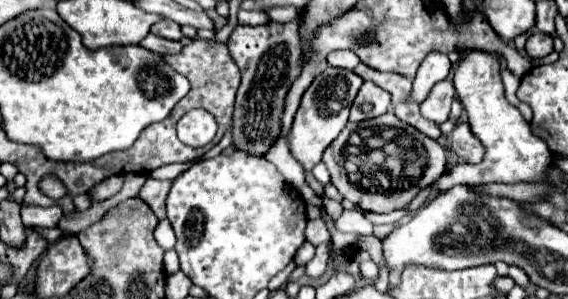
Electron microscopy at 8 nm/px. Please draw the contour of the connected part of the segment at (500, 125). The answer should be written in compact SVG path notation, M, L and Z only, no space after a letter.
M467 51L455 71L453 71L453 85L457 91L459 101L463 103L471 131L479 141L483 141L483 147L487 149L485 159L479 165L455 165L449 169L441 179L438 179L435 185L429 185L410 202L409 207L395 210L389 215L377 215L377 213L365 213L365 219L369 219L373 225L385 225L385 223L395 223L397 219L405 217L410 212L417 211L425 201L428 201L428 195L432 188L438 190L449 189L451 185L459 183L547 183L547 169L551 165L551 153L539 137L531 133L529 123L521 117L519 109L507 103L503 95L503 83L501 83L501 55L497 53L487 53L487 51Z

